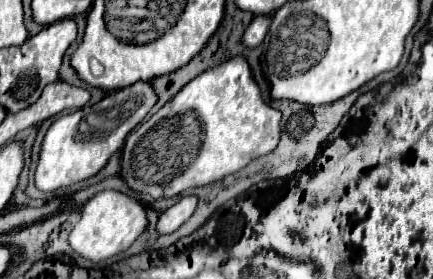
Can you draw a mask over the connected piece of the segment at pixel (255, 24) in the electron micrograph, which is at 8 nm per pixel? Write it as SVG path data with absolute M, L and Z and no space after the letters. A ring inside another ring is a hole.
M255 16L251 20L251 24L247 26L247 30L243 32L241 36L241 42L247 46L247 48L255 48L263 42L265 34L267 34L267 24L271 24L271 18L269 16Z

